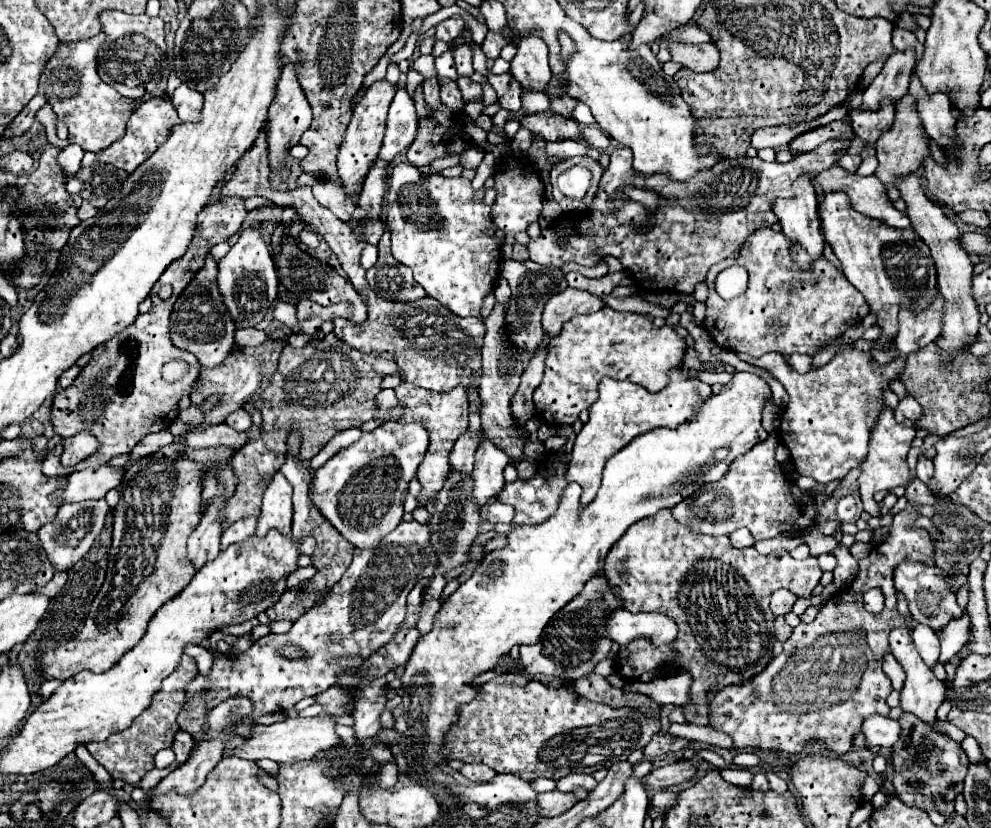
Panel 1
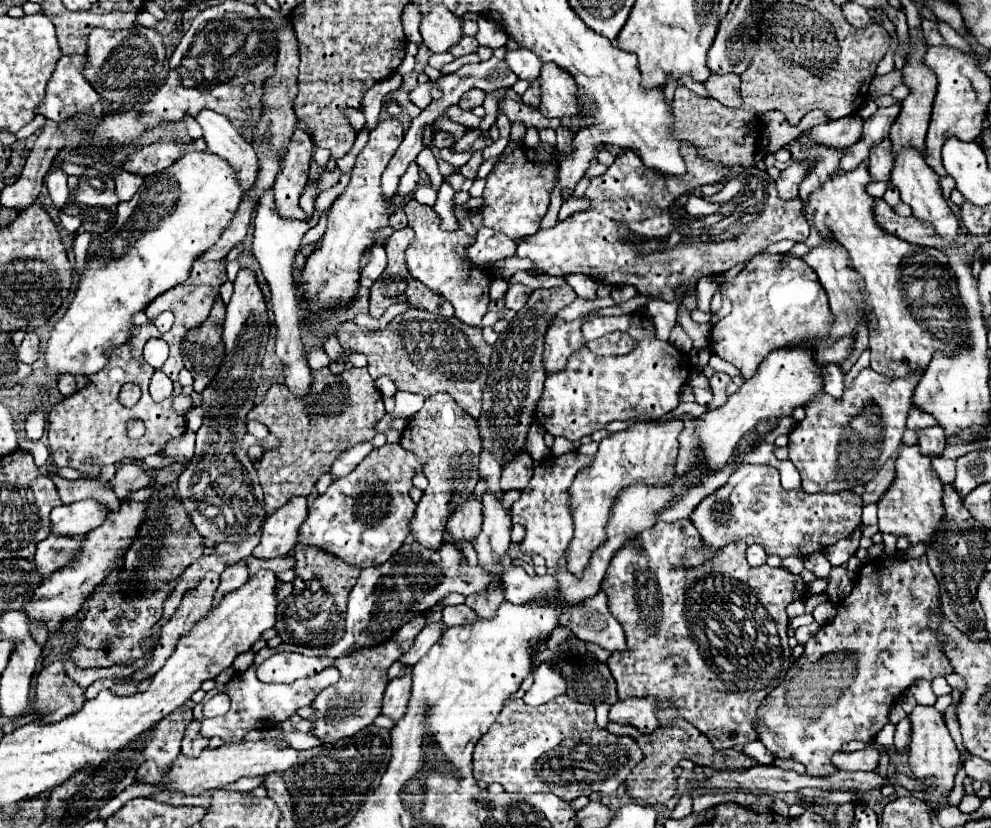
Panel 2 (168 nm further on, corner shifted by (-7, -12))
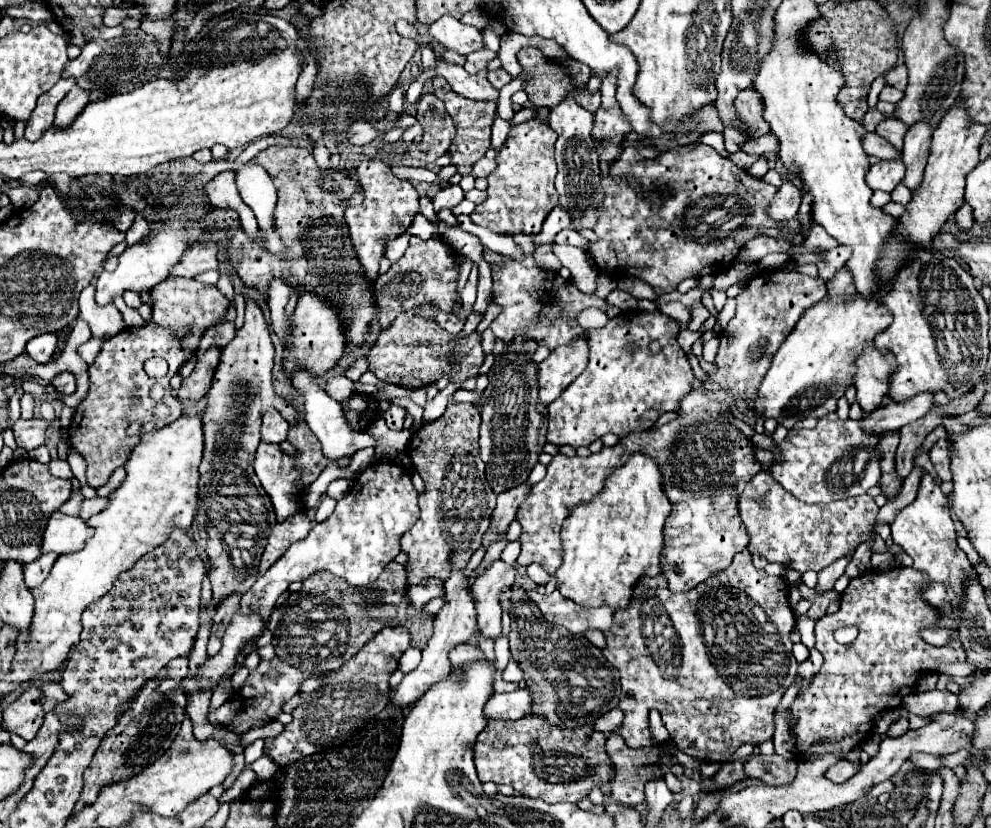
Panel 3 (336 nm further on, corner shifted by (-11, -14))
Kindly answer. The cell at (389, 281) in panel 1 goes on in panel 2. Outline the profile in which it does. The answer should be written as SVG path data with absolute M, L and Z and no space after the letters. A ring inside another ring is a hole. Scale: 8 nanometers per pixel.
M403 227L399 231L395 231L387 243L385 243L385 251L387 251L387 257L389 257L389 263L385 267L385 271L381 273L381 277L373 283L371 287L371 297L369 297L369 313L373 317L381 317L383 311L393 305L393 303L411 303L413 307L421 307L421 309L427 309L427 311L433 311L433 313L439 313L443 317L451 317L453 315L453 309L451 309L451 303L445 301L441 295L429 291L425 285L421 285L417 279L413 279L405 267L405 249L409 245L409 241L413 239L413 229L411 227Z

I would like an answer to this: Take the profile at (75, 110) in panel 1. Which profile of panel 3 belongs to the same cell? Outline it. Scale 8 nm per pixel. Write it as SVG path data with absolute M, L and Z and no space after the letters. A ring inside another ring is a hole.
M59 79L47 93L43 93L37 101L37 107L29 119L29 125L25 129L25 139L37 141L51 125L55 117L57 103L67 95L67 91L75 85L75 79Z

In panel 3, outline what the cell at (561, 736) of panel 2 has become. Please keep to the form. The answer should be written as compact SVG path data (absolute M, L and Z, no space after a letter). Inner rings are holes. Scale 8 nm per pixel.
M543 717L489 721L475 741L473 759L481 783L505 783L519 795L543 799L545 803L577 803L593 787L605 785L613 771L611 759L605 753L605 737L593 731L591 723L577 729L559 729Z

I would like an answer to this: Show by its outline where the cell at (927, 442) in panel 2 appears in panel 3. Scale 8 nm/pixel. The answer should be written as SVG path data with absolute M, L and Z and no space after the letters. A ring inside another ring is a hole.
M945 439L937 441L937 445L931 449L929 457L931 457L931 463L935 465L935 471L937 471L939 479L941 479L941 481L951 481L951 469L949 469L949 461L951 461L949 443L947 443Z

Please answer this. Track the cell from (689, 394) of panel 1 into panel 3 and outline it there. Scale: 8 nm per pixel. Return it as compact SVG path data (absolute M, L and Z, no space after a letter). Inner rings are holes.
M631 455L629 461L615 469L607 481L605 489L587 505L575 507L573 513L567 517L563 531L561 531L561 543L563 543L563 563L555 571L557 589L563 597L575 601L583 607L601 607L607 605L613 611L629 607L631 603L631 591L639 577L655 577L661 573L661 549L663 549L663 525L667 519L667 513L671 511L669 499L663 495L661 487L661 471L655 459L649 455Z

